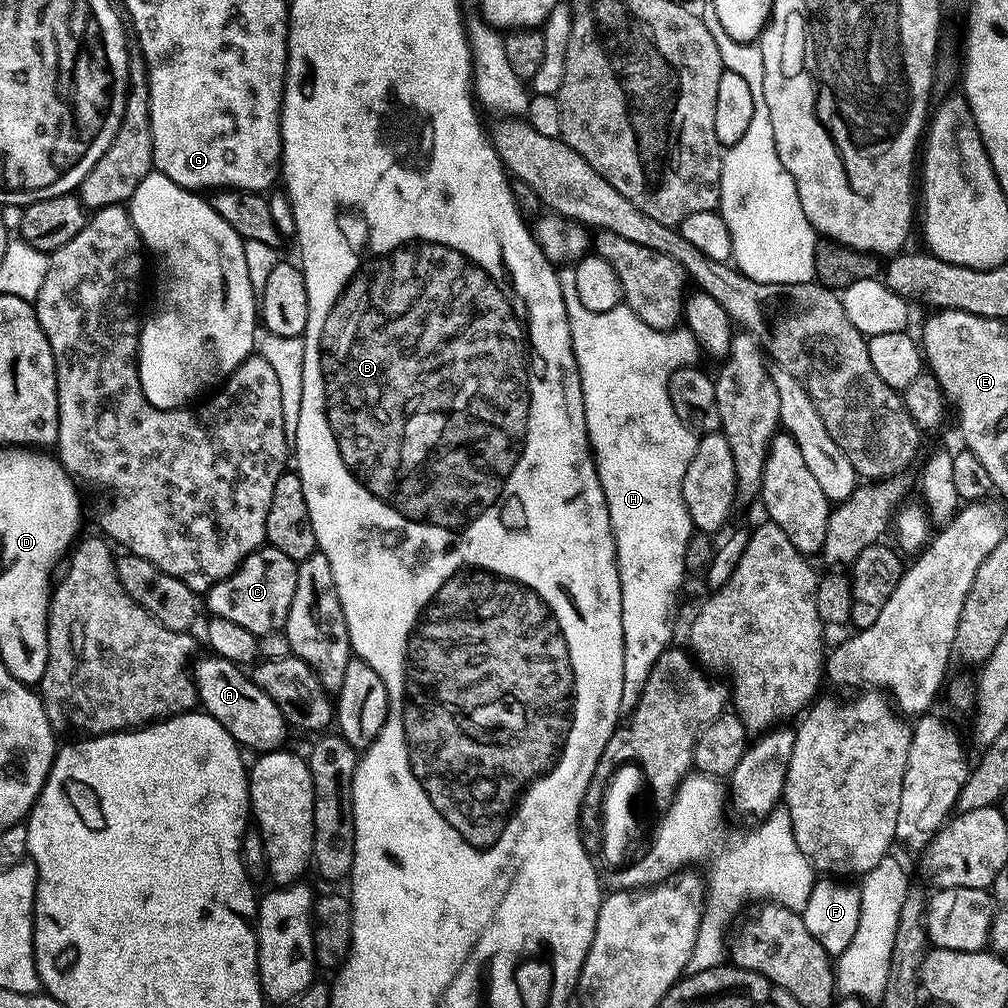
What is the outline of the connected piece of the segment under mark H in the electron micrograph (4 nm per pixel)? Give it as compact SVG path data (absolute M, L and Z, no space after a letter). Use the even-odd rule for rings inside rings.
M564 266L559 269L558 275L568 311L574 358L578 362L582 382L588 442L592 446L598 478L606 494L610 526L616 539L624 643L625 700L620 704L620 711L627 714L634 710L646 686L646 678L650 678L650 670L654 670L654 662L658 662L658 658L673 643L672 611L676 608L676 595L686 579L686 542L690 542L694 531L682 498L682 478L686 478L686 466L690 466L690 458L694 458L698 436L680 421L678 414L674 414L668 383L674 370L693 367L702 353L700 343L686 326L665 330L646 326L631 314L624 314L620 320L619 311L587 312L582 302L578 302L575 273L575 267Z

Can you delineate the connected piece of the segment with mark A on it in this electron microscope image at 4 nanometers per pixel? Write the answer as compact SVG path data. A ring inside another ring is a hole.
M208 654L205 660L199 660L195 661L191 673L203 711L213 716L241 748L253 748L258 754L283 749L284 739L287 738L288 732L290 733L290 725L282 710L278 710L278 706L270 702L270 694L263 692L243 667L215 654Z

